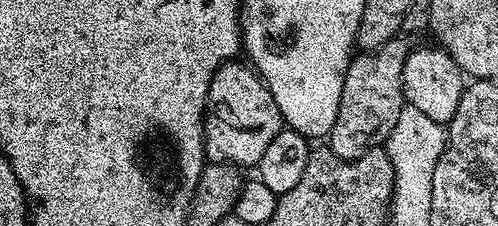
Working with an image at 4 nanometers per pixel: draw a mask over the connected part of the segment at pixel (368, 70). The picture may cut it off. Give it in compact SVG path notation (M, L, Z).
M406 38L389 40L374 52L363 51L358 54L362 56L355 55L351 59L344 78L344 90L340 94L336 126L332 126L328 137L328 147L341 160L359 160L369 148L385 145L392 126L396 126L396 118L400 118L403 107L398 96L400 100L406 59L412 50L412 44L402 39Z

